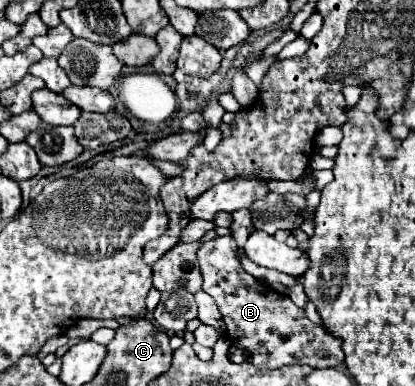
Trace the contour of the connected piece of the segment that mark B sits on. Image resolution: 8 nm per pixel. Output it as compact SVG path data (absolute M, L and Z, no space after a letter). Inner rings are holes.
M233 236L203 242L197 250L203 290L215 298L231 344L245 350L249 362L259 370L275 370L285 364L307 364L317 370L339 366L343 362L341 340L333 338L323 326L313 324L289 296L247 274L241 268L237 250Z

